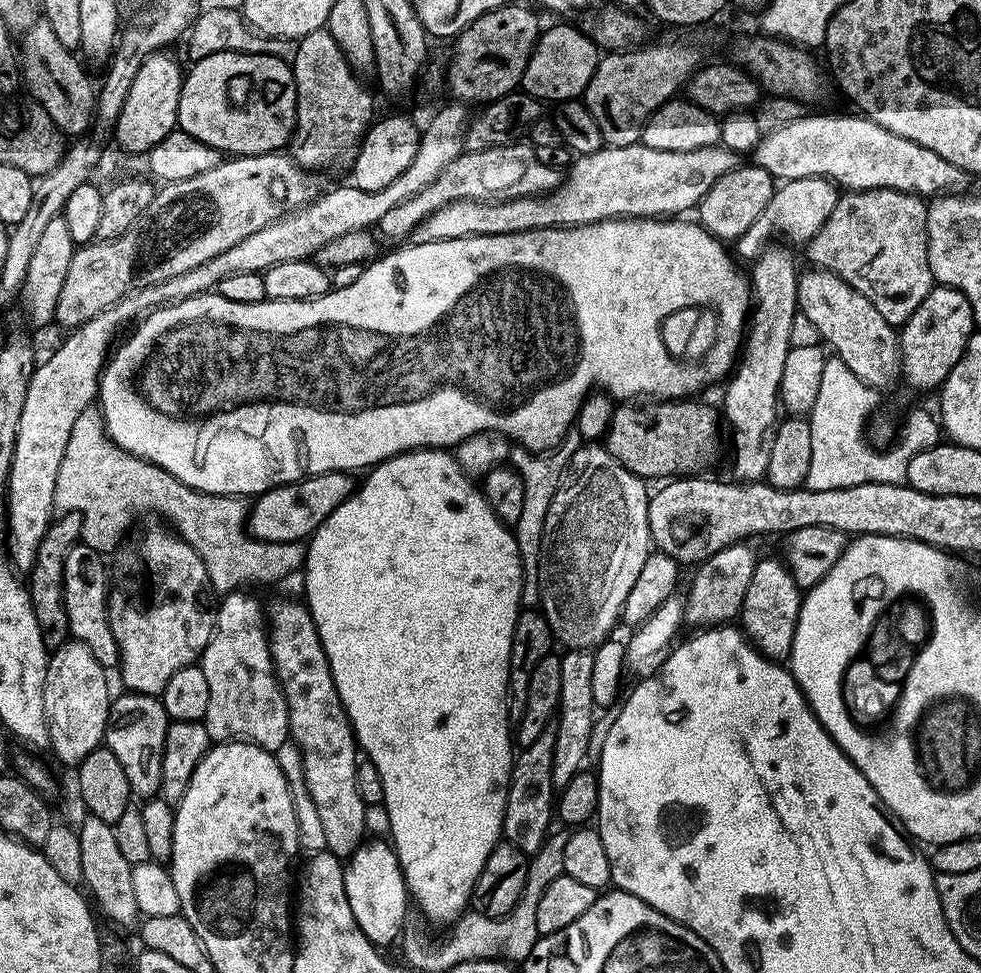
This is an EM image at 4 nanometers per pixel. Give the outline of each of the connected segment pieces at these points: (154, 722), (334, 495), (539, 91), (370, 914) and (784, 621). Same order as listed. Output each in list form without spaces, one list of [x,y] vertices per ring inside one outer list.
[[[129,691],[123,695],[111,701],[104,744],[114,754],[114,758],[118,758],[122,770],[126,770],[133,797],[152,798],[160,791],[162,754],[170,721],[159,698]]]
[[[323,472],[320,476],[309,476],[295,484],[281,484],[269,492],[261,492],[251,505],[247,529],[253,537],[270,543],[303,541],[311,537],[316,527],[352,495],[352,478],[347,472]]]
[[[556,24],[553,28],[545,27],[541,31],[536,49],[528,60],[522,81],[523,91],[541,101],[559,102],[583,97],[588,89],[590,78],[594,78],[594,70],[600,62],[601,53],[591,35],[579,32],[568,24]]]
[[[387,839],[371,840],[361,844],[344,864],[344,885],[346,898],[350,898],[350,910],[354,910],[354,922],[358,922],[362,934],[366,934],[371,944],[385,946],[384,944],[392,944],[395,940],[397,943],[409,919],[410,893],[395,847]]]
[[[757,559],[752,581],[738,615],[738,624],[740,622],[739,627],[745,637],[761,656],[777,662],[787,661],[791,657],[801,599],[802,589],[788,571],[783,559]]]

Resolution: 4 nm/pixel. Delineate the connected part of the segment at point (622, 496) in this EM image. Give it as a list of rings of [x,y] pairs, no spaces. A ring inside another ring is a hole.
[[[588,442],[580,448],[568,460],[568,469],[564,472],[564,481],[561,479],[556,486],[556,492],[550,502],[550,510],[546,514],[544,523],[544,534],[542,537],[542,551],[540,556],[540,604],[539,607],[548,619],[548,625],[553,637],[557,641],[564,643],[565,649],[587,648],[595,649],[613,635],[612,627],[622,620],[626,594],[634,587],[634,582],[638,582],[638,574],[642,574],[642,566],[646,566],[646,558],[653,551],[654,545],[650,534],[650,522],[648,521],[648,497],[650,488],[641,477],[635,476],[630,470],[626,470],[614,457],[608,453],[607,447],[600,442]]]

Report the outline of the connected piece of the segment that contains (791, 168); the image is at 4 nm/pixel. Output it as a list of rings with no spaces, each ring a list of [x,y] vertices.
[[[863,114],[856,116],[808,116],[761,139],[754,150],[754,162],[777,181],[783,182],[807,176],[825,176],[844,190],[889,188],[899,192],[915,192],[921,198],[956,190],[962,179],[960,169],[946,158],[918,146]]]

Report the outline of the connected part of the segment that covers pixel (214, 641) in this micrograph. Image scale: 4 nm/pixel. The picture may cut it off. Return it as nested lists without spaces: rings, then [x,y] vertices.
[[[244,590],[231,591],[220,602],[220,609],[214,612],[212,637],[198,661],[200,669],[206,674],[206,682],[210,685],[210,706],[206,706],[202,723],[206,726],[206,734],[210,734],[214,742],[247,740],[248,743],[262,746],[275,754],[278,746],[289,743],[290,740],[288,703],[284,691],[280,689],[280,681],[274,675],[272,650],[266,639],[265,617],[264,620],[260,617],[259,606]]]

